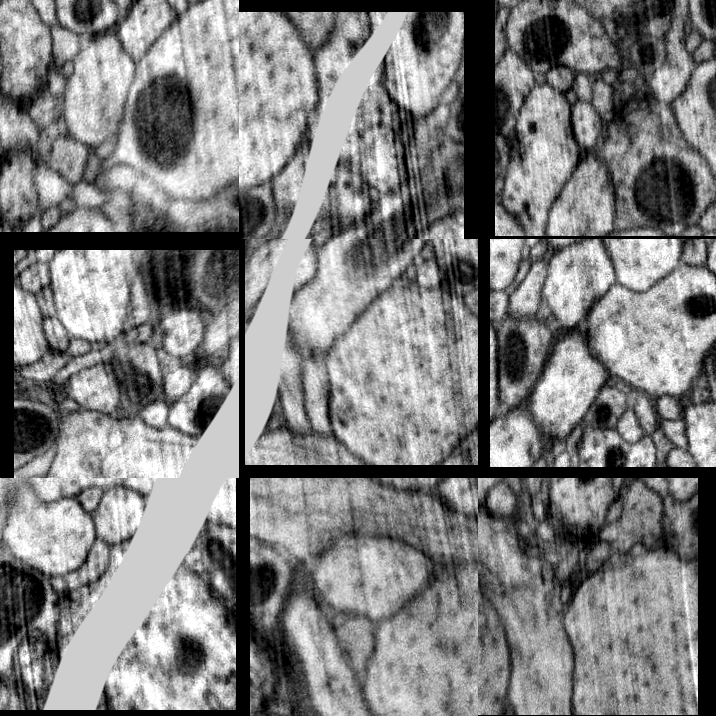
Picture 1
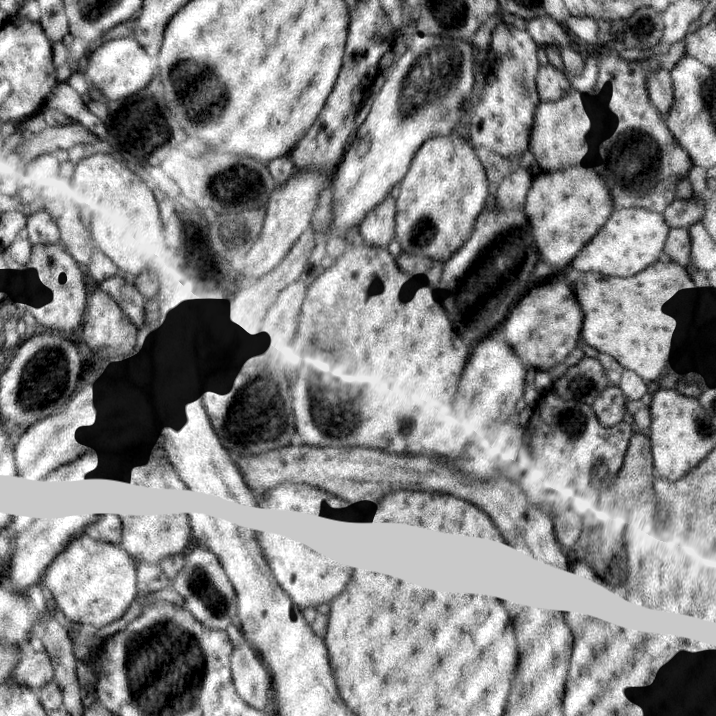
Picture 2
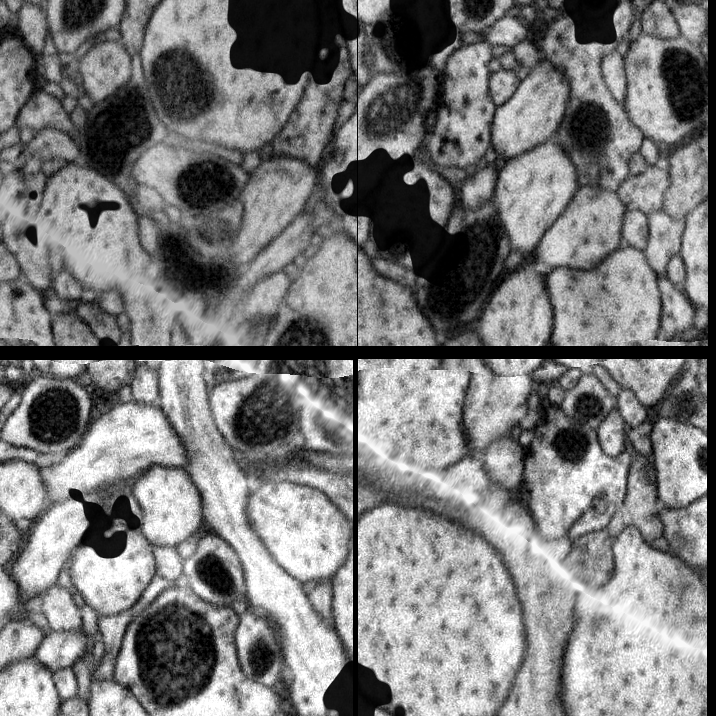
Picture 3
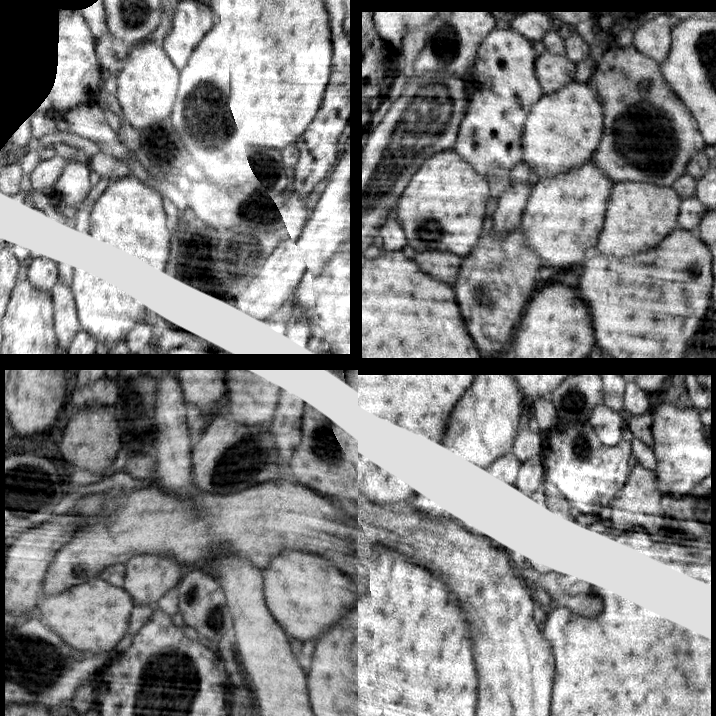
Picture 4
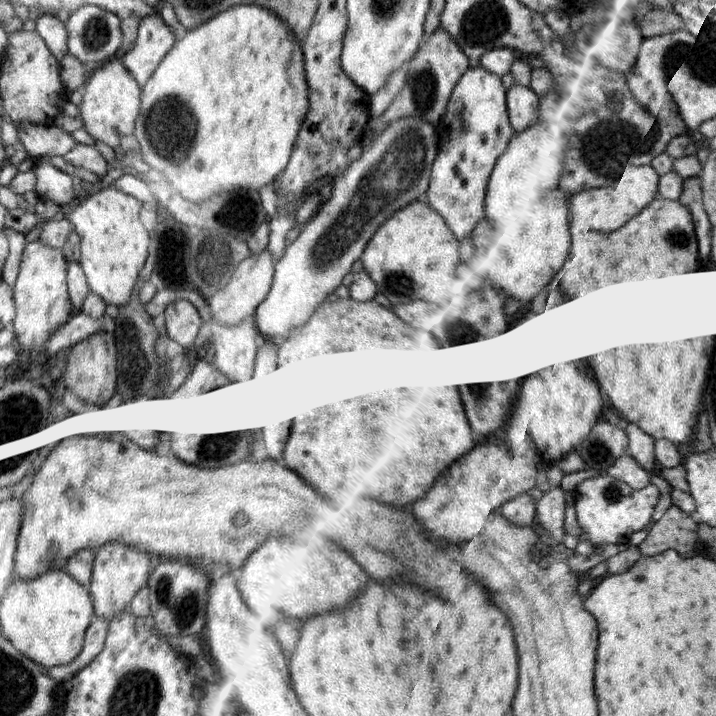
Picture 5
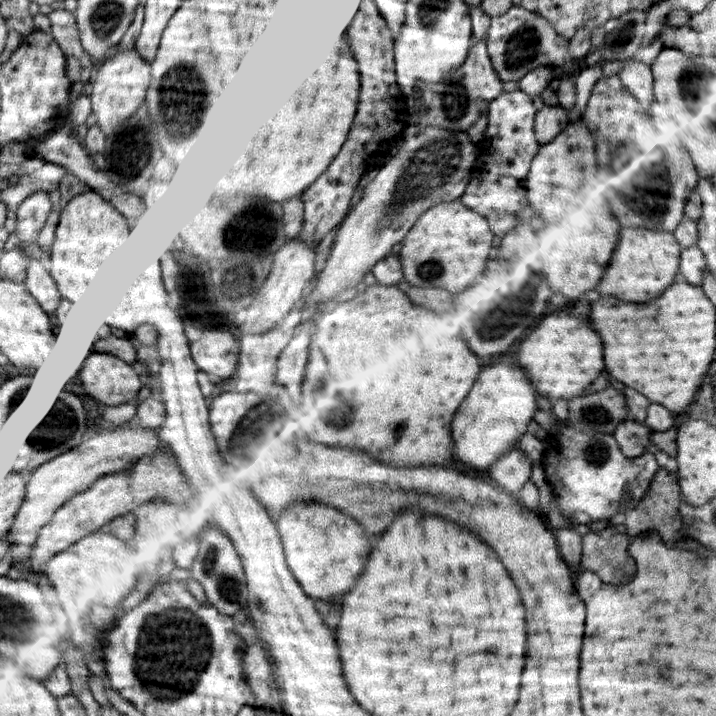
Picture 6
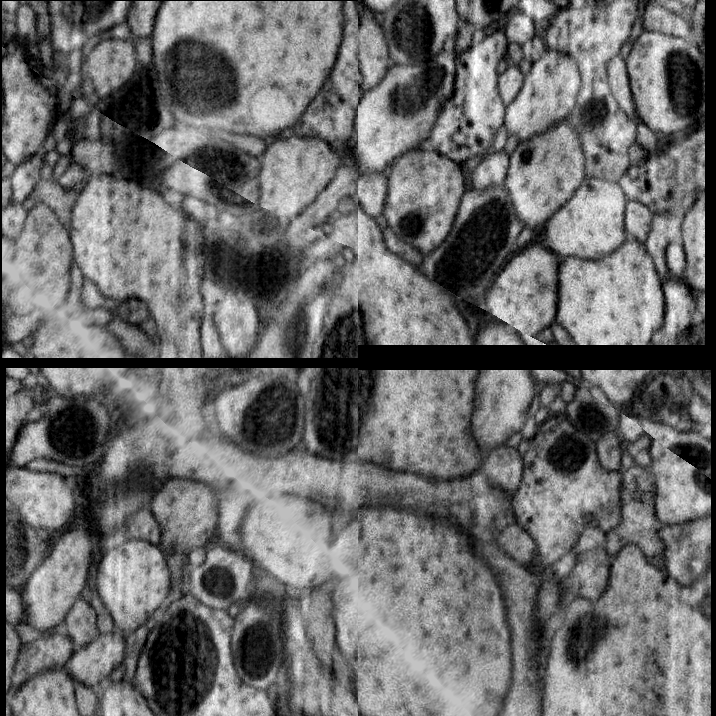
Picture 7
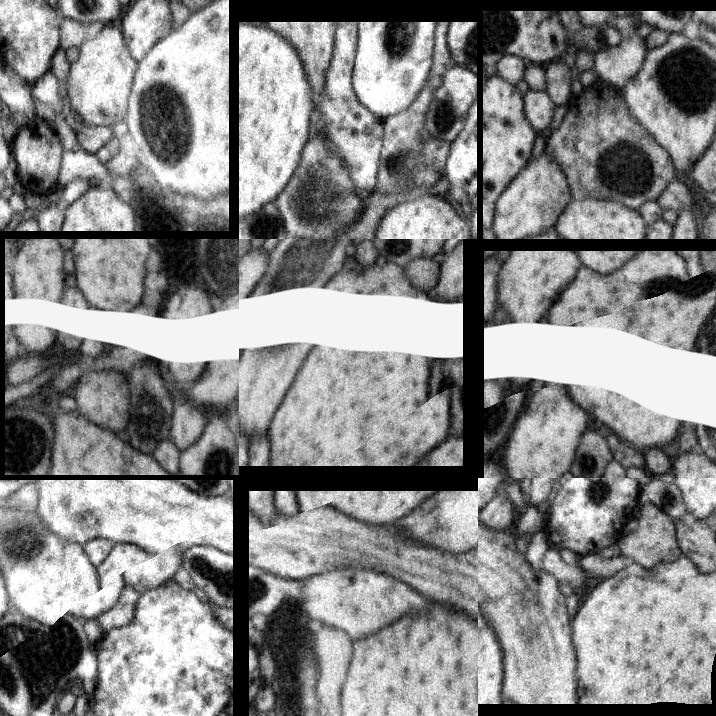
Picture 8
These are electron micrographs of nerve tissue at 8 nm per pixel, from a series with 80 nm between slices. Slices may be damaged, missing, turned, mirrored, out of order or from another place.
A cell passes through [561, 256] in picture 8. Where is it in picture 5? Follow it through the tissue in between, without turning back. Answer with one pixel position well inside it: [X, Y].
[532, 249]

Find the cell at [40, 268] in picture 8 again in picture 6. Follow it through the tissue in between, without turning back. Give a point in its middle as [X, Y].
[20, 327]

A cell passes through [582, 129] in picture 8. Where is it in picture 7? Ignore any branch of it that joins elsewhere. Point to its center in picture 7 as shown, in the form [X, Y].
[592, 36]

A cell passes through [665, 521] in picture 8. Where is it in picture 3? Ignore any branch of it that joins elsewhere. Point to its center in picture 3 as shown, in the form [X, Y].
[641, 510]

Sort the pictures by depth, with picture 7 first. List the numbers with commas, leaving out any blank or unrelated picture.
7, 3, 2, 6, 4, 5, 1, 8

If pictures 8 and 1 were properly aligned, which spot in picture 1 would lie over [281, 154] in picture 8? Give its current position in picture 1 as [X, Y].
[272, 138]

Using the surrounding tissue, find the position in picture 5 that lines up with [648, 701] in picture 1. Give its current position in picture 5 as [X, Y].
[685, 670]

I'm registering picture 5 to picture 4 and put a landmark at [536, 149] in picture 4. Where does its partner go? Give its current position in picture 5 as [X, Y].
[503, 187]

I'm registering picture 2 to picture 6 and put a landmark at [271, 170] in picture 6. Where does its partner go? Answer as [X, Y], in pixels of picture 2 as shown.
[259, 136]

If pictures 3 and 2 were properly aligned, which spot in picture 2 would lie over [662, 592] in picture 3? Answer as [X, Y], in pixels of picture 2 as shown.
[666, 600]

